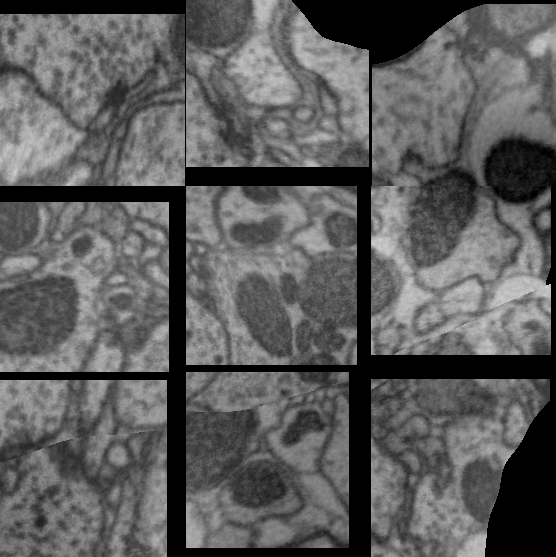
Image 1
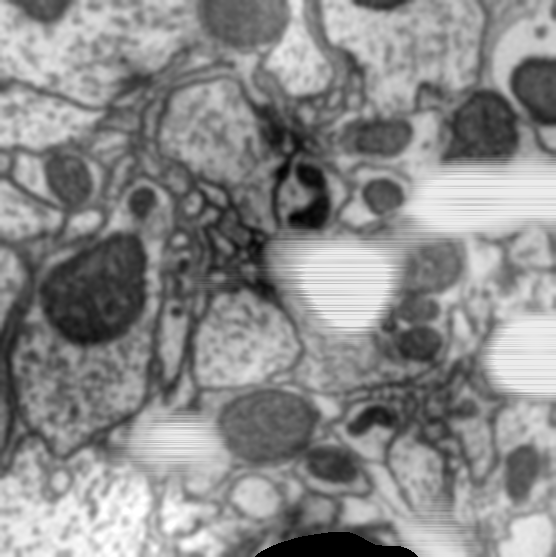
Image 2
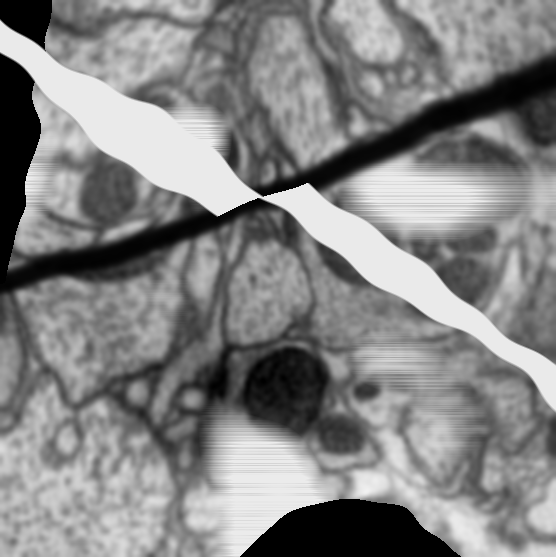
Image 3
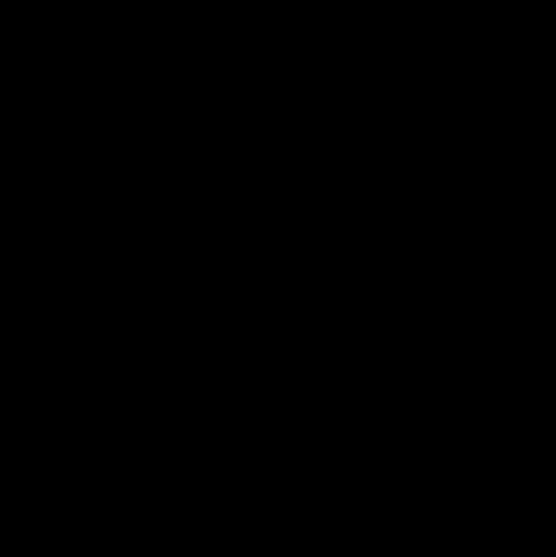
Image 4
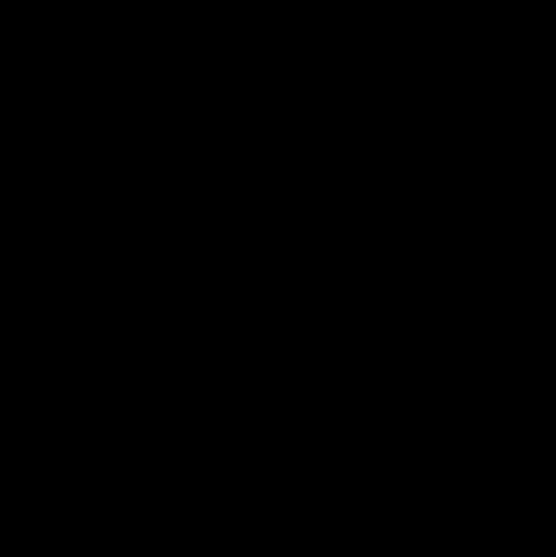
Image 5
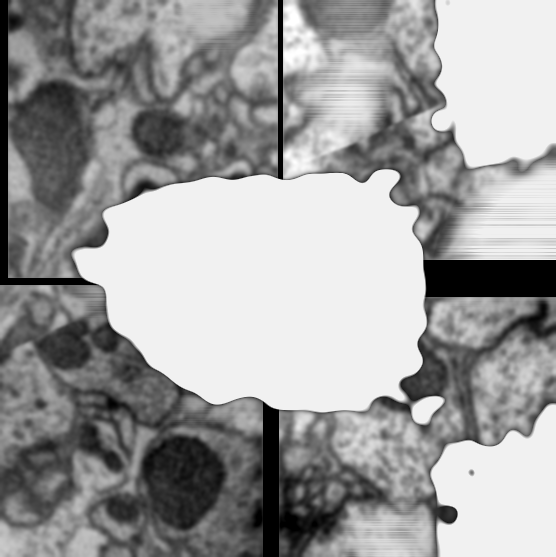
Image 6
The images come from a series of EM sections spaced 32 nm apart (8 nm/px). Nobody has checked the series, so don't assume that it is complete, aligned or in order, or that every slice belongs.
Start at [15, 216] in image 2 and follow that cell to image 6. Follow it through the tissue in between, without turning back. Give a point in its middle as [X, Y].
[478, 319]

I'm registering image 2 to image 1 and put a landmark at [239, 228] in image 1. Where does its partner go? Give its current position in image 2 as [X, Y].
[292, 216]

